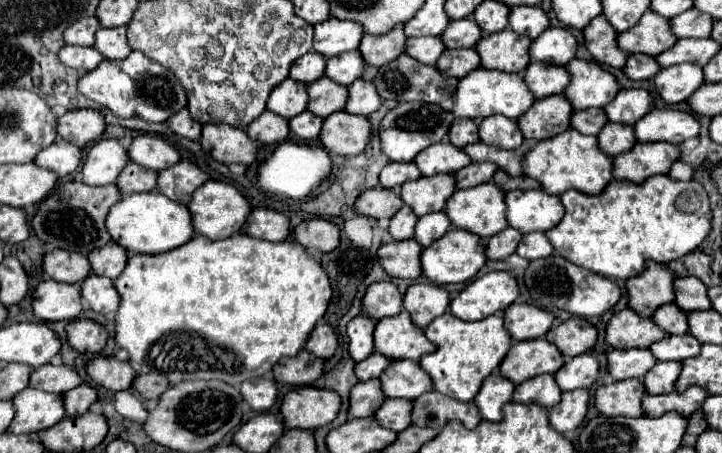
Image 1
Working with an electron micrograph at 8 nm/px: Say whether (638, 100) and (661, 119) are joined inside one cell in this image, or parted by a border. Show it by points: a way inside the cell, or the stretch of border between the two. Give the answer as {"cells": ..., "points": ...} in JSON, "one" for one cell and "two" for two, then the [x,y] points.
{"cells":"two","points":[[633,125],[640,118],[642,118],[642,116],[645,116],[648,112],[651,112],[653,109]]}

